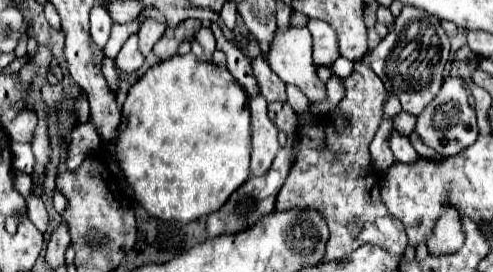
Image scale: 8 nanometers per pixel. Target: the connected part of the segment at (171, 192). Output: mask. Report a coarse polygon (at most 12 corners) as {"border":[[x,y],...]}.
{"border":[[192,53],[128,91],[104,155],[162,221],[250,177],[248,95]]}

